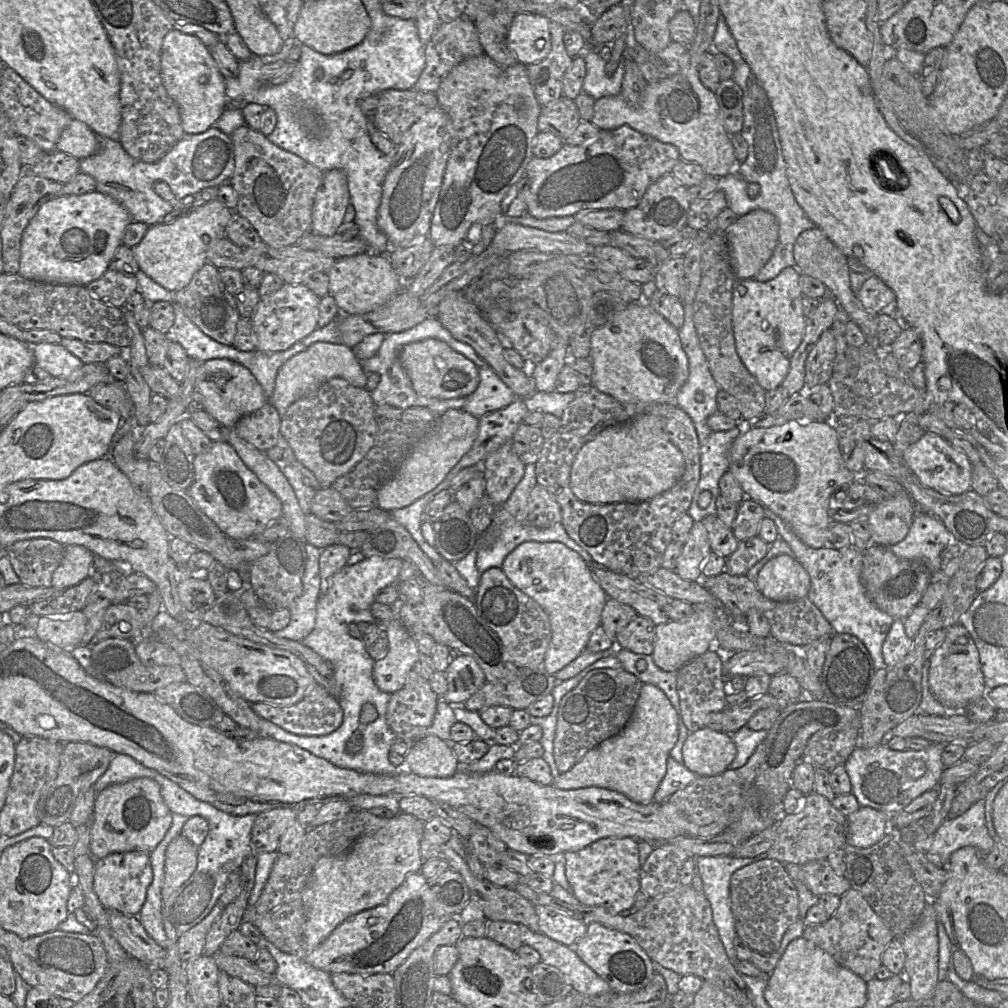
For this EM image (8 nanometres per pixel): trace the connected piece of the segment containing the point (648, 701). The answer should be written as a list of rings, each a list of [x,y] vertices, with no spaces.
[[[643,684],[632,715],[620,733],[589,750],[572,768],[564,773],[560,773],[556,778],[553,778],[551,785],[560,790],[599,787],[623,794],[628,799],[638,804],[654,802],[653,798],[655,792],[667,771],[667,762],[670,758],[670,752],[678,739],[679,719],[679,713],[660,688],[652,684]]]

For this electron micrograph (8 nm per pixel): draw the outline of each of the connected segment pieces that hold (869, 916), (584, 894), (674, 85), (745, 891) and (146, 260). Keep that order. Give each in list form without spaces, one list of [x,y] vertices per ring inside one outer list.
[[[848,889],[841,896],[840,905],[833,916],[820,926],[806,927],[802,937],[825,951],[838,966],[853,972],[866,984],[875,978],[882,965],[883,952],[895,940],[882,919],[860,893],[853,889]]]
[[[601,838],[578,851],[564,853],[561,861],[564,862],[565,876],[577,901],[588,907],[602,907],[611,915],[631,910],[640,890],[641,871],[637,845],[637,840],[633,838]]]
[[[691,57],[689,67],[682,67],[675,75],[648,83],[638,106],[629,106],[620,94],[596,100],[591,123],[600,131],[629,126],[662,143],[674,145],[682,161],[699,165],[707,176],[725,177],[737,167],[735,150],[724,128],[715,91],[701,83],[696,67],[691,65]]]
[[[777,860],[757,861],[734,872],[730,880],[730,899],[737,937],[763,956],[779,949],[788,928],[800,918],[797,888],[785,866]]]
[[[210,200],[172,223],[150,226],[140,243],[131,248],[140,270],[165,289],[179,292],[209,262],[209,252],[215,242],[227,233],[227,225],[230,224],[234,211],[235,206],[229,202]]]

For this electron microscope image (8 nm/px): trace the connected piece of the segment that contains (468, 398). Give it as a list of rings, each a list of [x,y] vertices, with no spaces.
[[[485,366],[485,380],[473,393],[445,399],[454,403],[453,409],[463,410],[480,418],[487,413],[506,408],[517,398],[512,390]]]

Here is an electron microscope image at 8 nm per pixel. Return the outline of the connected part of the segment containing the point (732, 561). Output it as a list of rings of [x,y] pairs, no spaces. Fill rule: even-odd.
[[[756,536],[739,541],[737,549],[726,559],[725,572],[733,576],[745,576],[769,549],[769,544]]]

